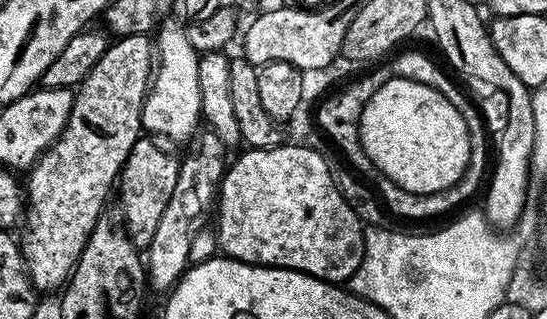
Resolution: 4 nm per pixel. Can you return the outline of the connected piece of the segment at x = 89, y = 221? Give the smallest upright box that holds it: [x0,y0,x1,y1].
[19,35,155,293]

